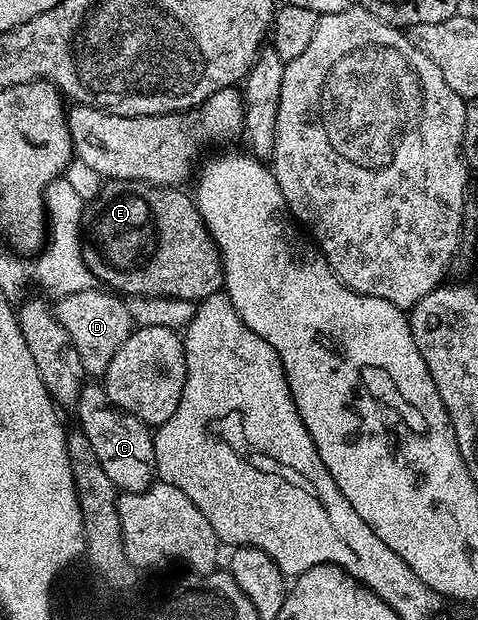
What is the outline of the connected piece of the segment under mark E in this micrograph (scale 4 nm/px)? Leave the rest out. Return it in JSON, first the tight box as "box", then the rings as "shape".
{"box":[82,180,222,304],"shape":[[[110,180],[94,199],[85,203],[82,212],[82,255],[95,283],[119,295],[143,294],[146,298],[179,298],[197,304],[219,293],[222,284],[222,258],[216,244],[185,189],[176,186],[153,186],[136,180]]]}

